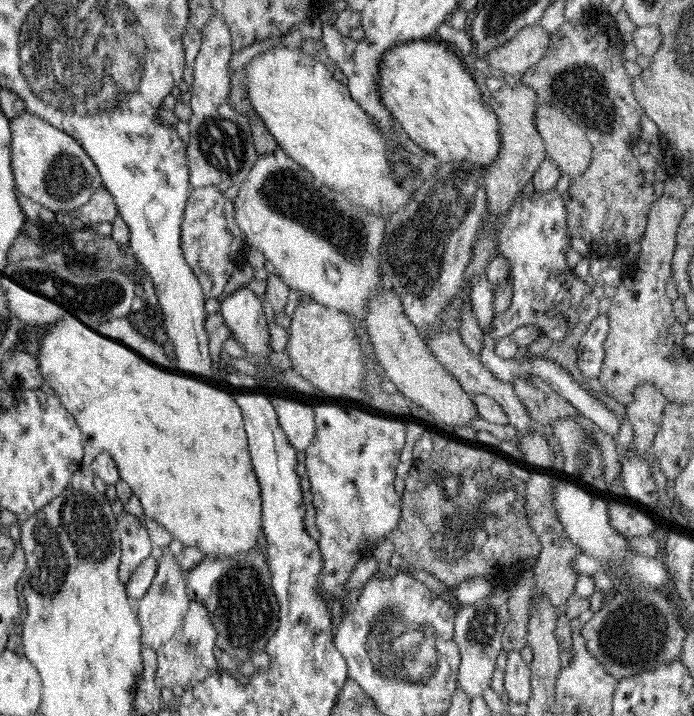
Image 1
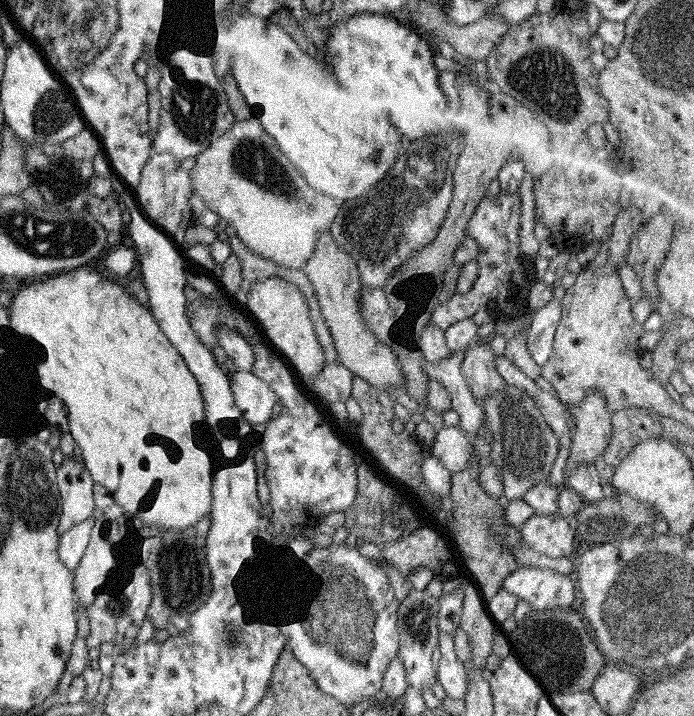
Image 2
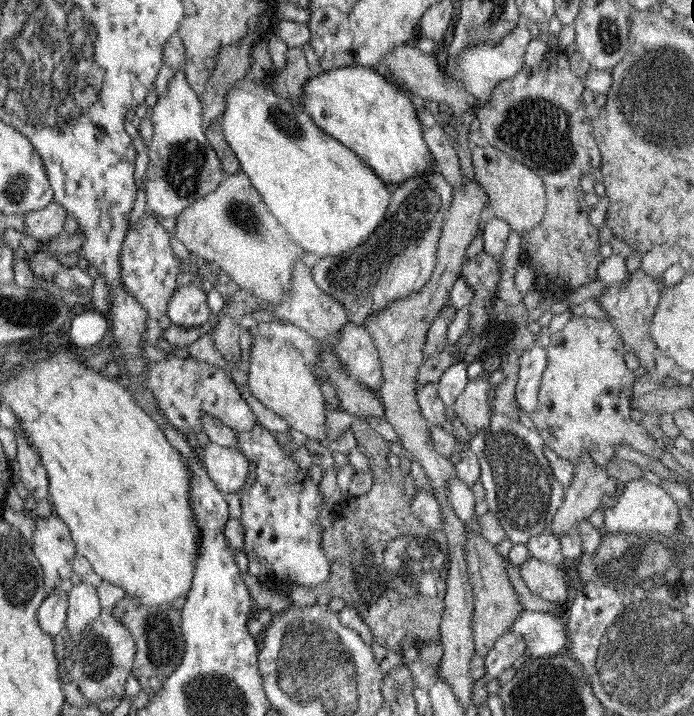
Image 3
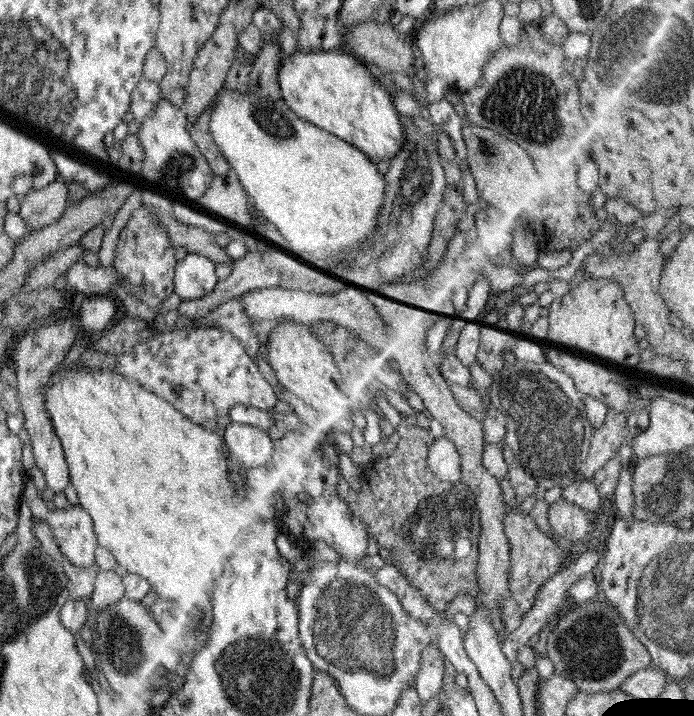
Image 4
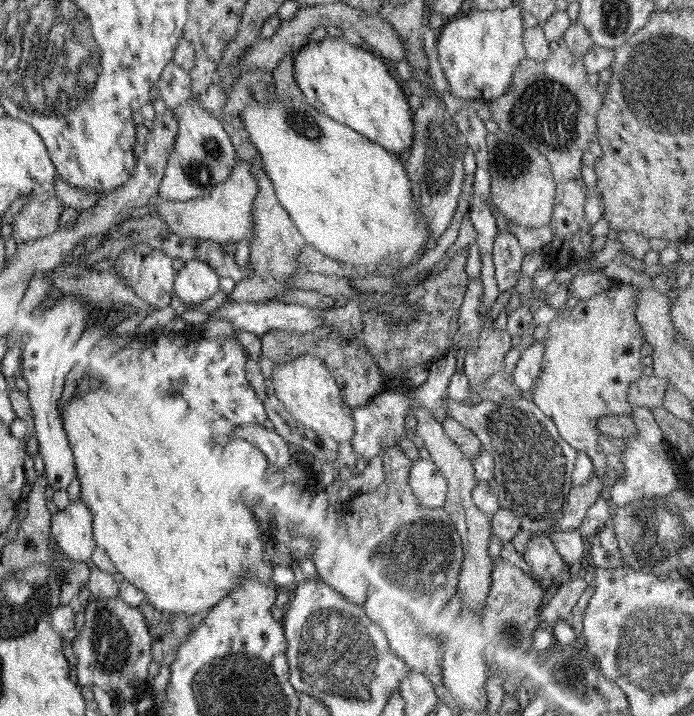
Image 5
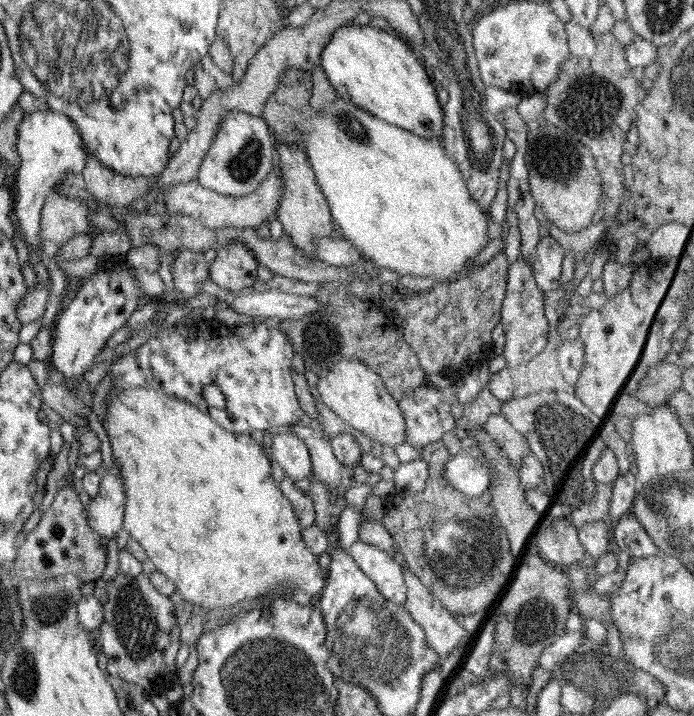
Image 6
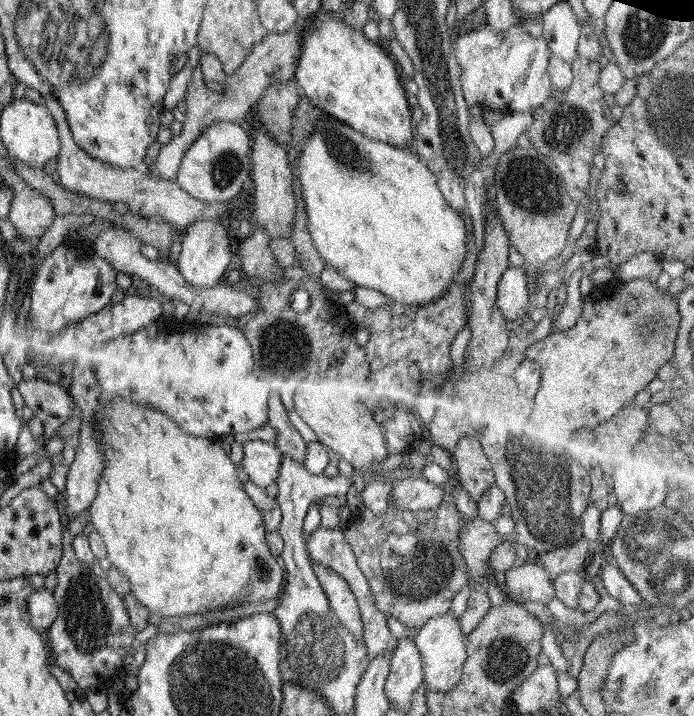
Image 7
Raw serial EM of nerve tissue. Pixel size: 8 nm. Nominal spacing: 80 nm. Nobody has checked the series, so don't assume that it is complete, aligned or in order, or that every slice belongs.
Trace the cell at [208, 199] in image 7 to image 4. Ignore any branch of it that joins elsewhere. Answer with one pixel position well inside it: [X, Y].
[174, 175]

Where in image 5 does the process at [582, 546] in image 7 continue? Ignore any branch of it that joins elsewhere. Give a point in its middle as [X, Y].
[582, 498]

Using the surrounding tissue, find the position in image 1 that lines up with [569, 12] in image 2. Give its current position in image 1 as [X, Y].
[599, 20]

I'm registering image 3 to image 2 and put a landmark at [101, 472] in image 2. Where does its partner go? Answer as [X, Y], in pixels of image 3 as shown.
[79, 540]

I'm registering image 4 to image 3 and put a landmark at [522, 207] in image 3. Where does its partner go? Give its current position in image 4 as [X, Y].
[510, 183]

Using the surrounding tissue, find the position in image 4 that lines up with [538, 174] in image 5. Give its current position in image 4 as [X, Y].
[521, 165]

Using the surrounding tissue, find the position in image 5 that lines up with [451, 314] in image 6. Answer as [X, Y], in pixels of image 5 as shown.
[410, 319]

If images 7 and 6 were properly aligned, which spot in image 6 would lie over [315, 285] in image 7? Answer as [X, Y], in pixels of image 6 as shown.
[350, 276]

